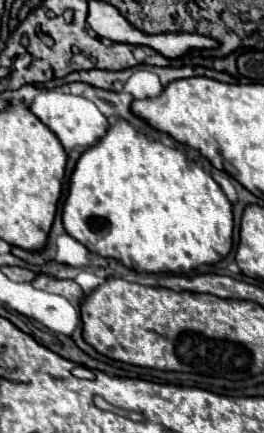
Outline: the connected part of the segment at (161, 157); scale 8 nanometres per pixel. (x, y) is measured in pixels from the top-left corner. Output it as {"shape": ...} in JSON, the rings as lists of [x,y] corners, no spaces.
{"shape":[[[125,120],[113,122],[109,126],[107,134],[93,148],[85,150],[81,154],[81,158],[77,160],[77,166],[73,170],[73,176],[71,176],[69,196],[65,198],[65,204],[63,204],[63,226],[65,226],[67,234],[73,236],[75,240],[79,240],[89,252],[95,252],[103,258],[119,260],[125,268],[141,272],[141,274],[143,272],[145,274],[189,274],[189,272],[197,270],[203,264],[217,264],[233,248],[233,210],[231,210],[231,202],[227,200],[227,196],[223,194],[219,184],[207,172],[203,172],[195,162],[187,160],[183,152],[179,152],[175,148],[169,148],[169,146],[163,146],[159,142],[151,142],[147,136],[139,134]]]}

